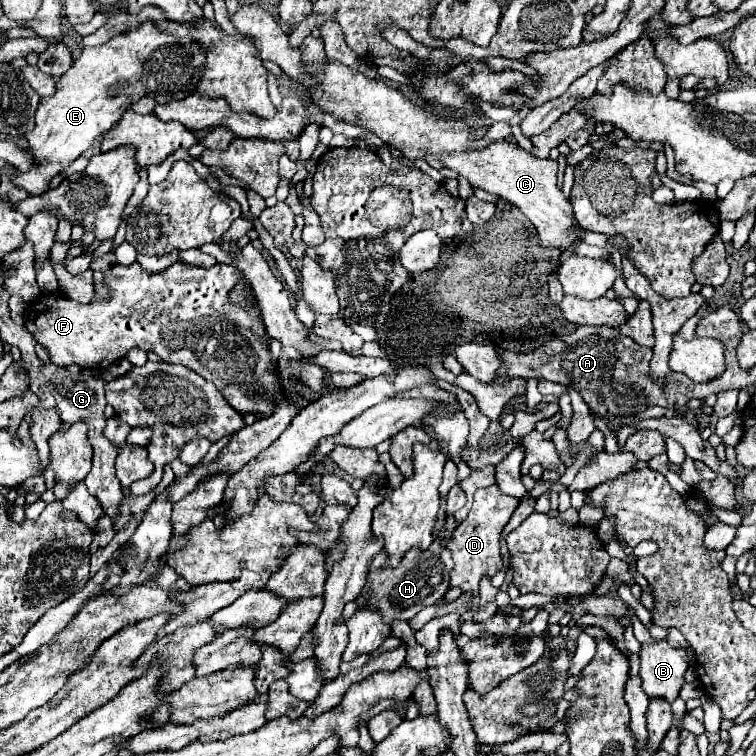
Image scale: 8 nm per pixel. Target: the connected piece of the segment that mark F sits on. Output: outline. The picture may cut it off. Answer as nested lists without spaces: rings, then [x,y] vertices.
[[[138,261],[132,265],[112,265],[108,271],[104,271],[102,277],[102,285],[110,291],[108,299],[94,295],[88,305],[82,305],[64,297],[58,289],[56,293],[48,293],[34,303],[34,309],[28,313],[24,327],[36,339],[36,343],[48,351],[48,357],[54,365],[78,365],[82,369],[106,371],[132,347],[142,347],[144,351],[152,349],[162,357],[162,361],[186,365],[206,381],[212,381],[238,413],[260,413],[262,417],[268,417],[276,407],[274,395],[280,387],[280,375],[276,371],[272,373],[270,369],[274,361],[268,351],[268,337],[260,309],[242,309],[232,305],[228,299],[228,291],[234,287],[240,275],[242,273],[238,273],[234,265],[222,263],[206,269],[178,261],[160,273],[144,271]]]

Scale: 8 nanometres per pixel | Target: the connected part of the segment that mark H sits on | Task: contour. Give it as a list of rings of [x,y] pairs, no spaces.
[[[446,515],[446,519],[434,529],[432,545],[426,551],[424,549],[412,549],[410,553],[406,553],[406,557],[402,557],[402,561],[398,563],[396,569],[384,567],[386,553],[378,553],[370,563],[366,589],[356,599],[356,603],[378,607],[382,619],[386,623],[392,623],[396,619],[406,619],[408,621],[418,611],[422,611],[424,607],[442,599],[442,595],[450,587],[450,575],[448,573],[452,569],[452,557],[450,557],[450,549],[446,549],[442,545],[440,533],[450,533],[450,529],[454,529],[454,525],[458,525],[454,515]]]

